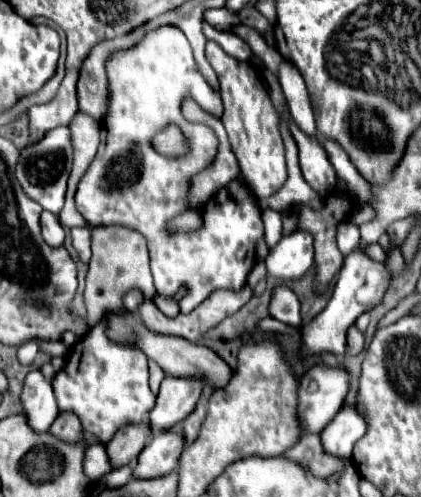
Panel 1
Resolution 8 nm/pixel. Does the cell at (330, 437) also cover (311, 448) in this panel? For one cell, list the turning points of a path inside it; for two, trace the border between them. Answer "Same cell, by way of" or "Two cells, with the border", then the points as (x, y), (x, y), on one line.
Two cells, with the border (319, 434), (322, 450), (325, 453), (331, 455), (332, 458), (335, 458), (336, 462), (341, 463)

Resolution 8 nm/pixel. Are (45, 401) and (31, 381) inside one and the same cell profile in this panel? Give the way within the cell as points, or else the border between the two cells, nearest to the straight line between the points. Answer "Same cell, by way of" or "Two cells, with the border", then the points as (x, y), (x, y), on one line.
Same cell, by way of (46, 400)

